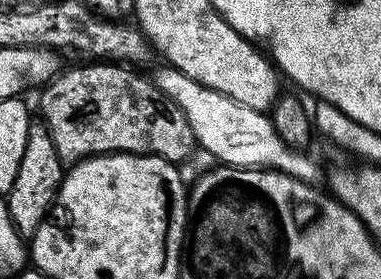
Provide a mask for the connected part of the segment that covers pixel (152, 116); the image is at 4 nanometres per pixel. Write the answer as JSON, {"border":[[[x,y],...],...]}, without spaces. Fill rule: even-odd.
{"border":[[[87,64],[91,66],[75,66],[72,70],[64,69],[62,73],[46,83],[43,94],[43,118],[47,121],[47,130],[51,133],[50,145],[53,147],[54,153],[58,154],[64,163],[74,164],[83,161],[85,158],[92,157],[96,154],[158,154],[160,158],[169,160],[170,162],[182,163],[182,158],[187,158],[191,154],[191,146],[196,145],[195,137],[191,134],[191,129],[186,118],[173,115],[167,111],[168,103],[165,101],[164,95],[161,93],[158,85],[154,81],[142,78],[139,74],[134,74],[134,69],[124,68],[119,64]]]}

